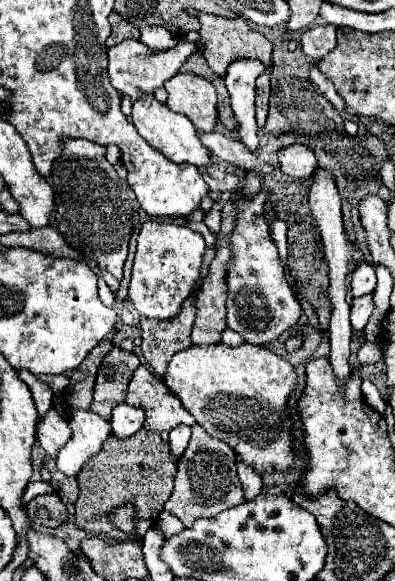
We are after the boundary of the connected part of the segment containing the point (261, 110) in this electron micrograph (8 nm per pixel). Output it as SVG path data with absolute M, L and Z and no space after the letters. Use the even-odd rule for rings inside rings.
M264 73L258 77L258 89L256 89L256 123L258 123L258 127L264 127L264 123L266 123L268 97L270 97L270 75Z

